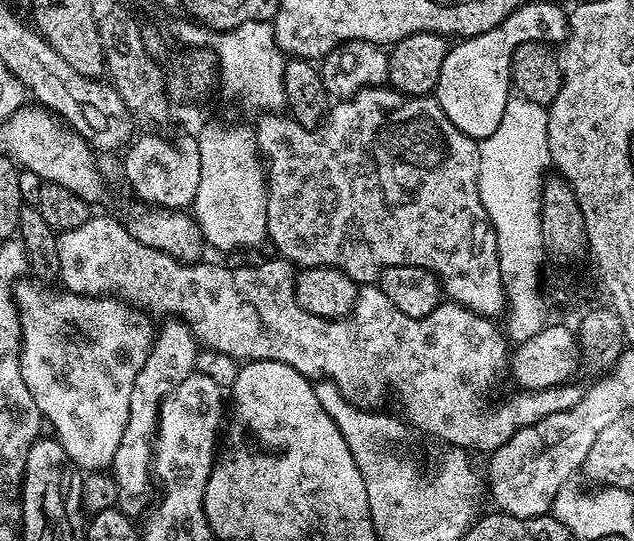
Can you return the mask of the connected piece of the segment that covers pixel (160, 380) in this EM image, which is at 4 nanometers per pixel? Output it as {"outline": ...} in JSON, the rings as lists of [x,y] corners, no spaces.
{"outline":[[[177,318],[167,319],[162,328],[159,327],[150,354],[145,359],[144,366],[136,374],[132,382],[131,397],[128,400],[128,421],[124,426],[123,437],[116,446],[110,473],[118,488],[117,508],[121,513],[131,518],[143,515],[152,498],[153,475],[153,445],[157,438],[157,429],[161,404],[168,393],[172,393],[184,378],[195,373],[196,360],[200,346],[193,332],[185,323]]]}

